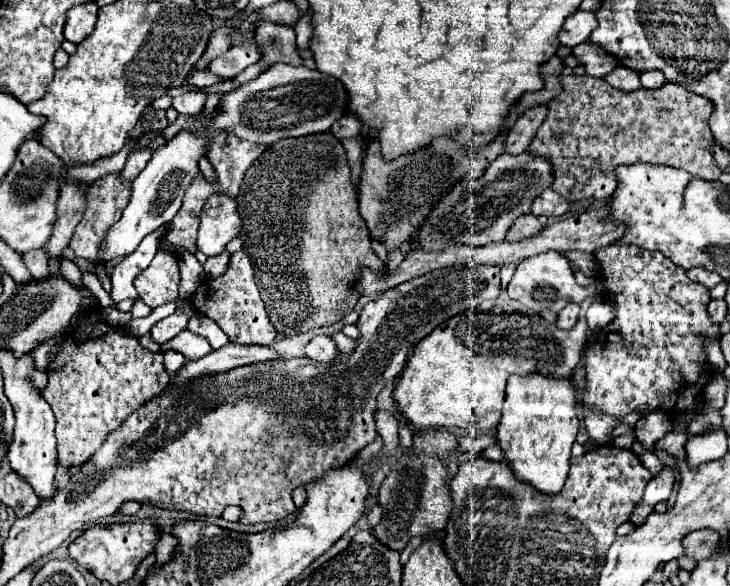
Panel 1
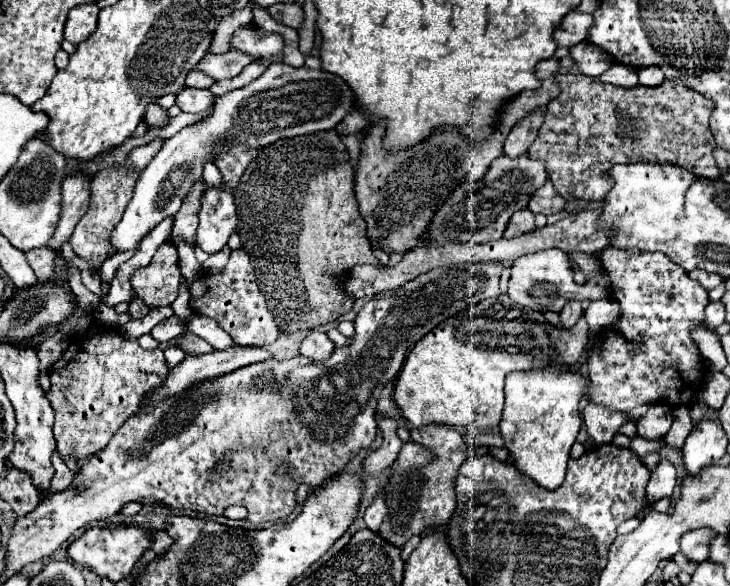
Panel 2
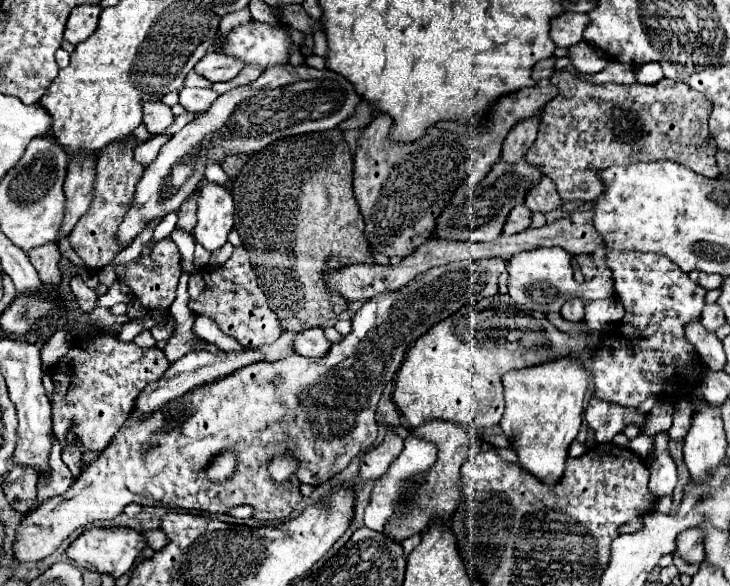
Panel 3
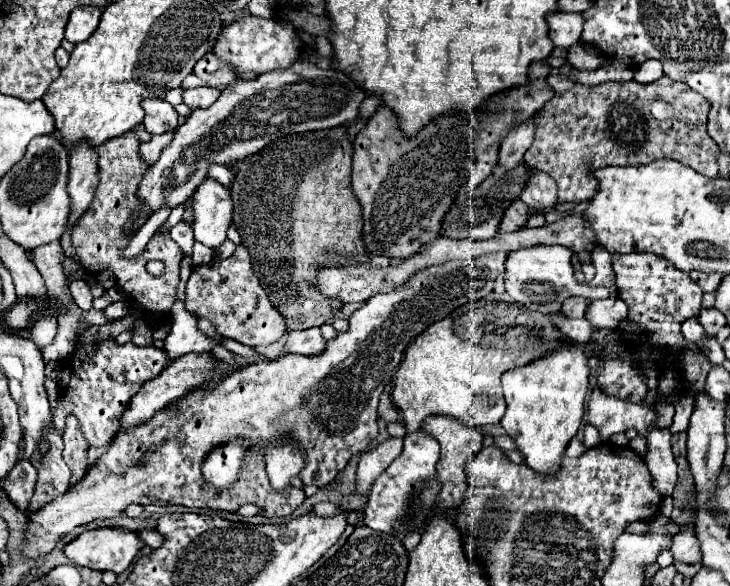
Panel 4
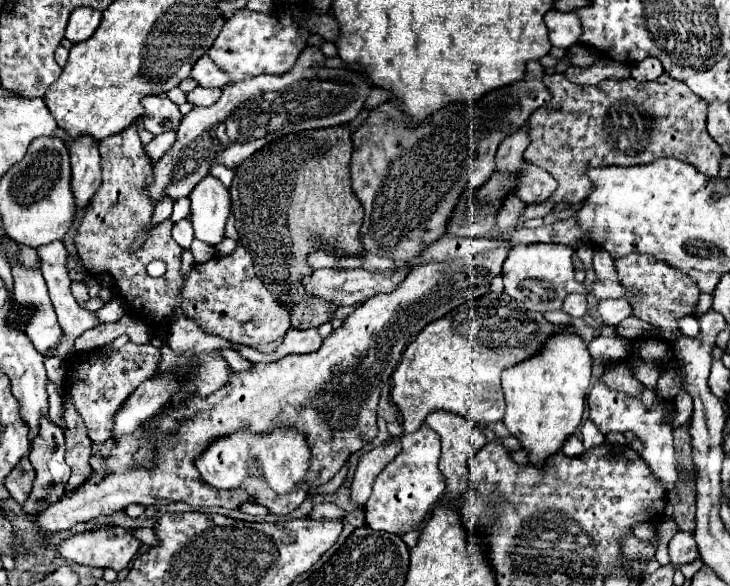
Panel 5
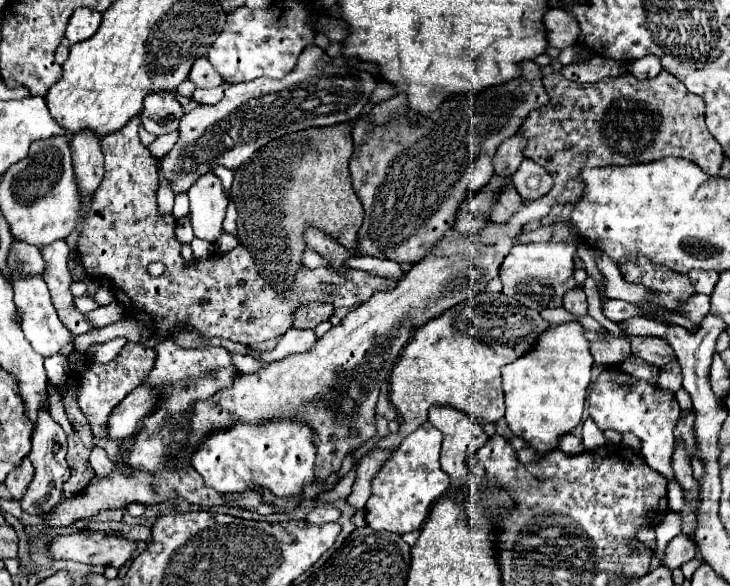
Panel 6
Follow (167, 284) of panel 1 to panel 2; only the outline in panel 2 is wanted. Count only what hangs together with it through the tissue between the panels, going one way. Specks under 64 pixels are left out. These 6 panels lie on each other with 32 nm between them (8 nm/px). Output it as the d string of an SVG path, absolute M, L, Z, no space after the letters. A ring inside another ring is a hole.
M166 240L158 246L150 268L134 270L130 284L136 296L148 308L170 306L178 296L178 282L180 282L178 272L180 272L178 250L170 240Z

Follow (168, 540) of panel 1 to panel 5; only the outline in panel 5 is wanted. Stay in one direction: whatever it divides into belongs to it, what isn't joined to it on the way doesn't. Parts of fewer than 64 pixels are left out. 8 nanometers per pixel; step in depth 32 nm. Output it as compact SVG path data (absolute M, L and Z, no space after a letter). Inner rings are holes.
M124 528L124 530L128 530L128 534L132 534L134 538L138 538L140 542L144 542L148 546L156 546L158 544L152 528Z

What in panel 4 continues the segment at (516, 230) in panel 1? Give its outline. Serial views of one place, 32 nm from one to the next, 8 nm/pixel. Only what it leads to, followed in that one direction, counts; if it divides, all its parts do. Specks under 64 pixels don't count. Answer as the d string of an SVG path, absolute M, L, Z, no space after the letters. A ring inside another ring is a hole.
M514 200L506 210L504 210L504 216L502 216L502 222L500 222L500 228L498 232L500 234L506 234L506 232L514 232L518 230L520 226L526 224L526 214L528 214L528 206L520 200Z

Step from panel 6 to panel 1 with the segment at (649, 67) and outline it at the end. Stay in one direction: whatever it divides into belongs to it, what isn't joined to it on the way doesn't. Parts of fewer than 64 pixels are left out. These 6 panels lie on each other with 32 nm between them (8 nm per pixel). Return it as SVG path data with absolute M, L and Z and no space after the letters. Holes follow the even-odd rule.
M652 70L652 72L642 72L640 74L640 82L644 88L660 88L666 80L664 80L664 74L658 72L658 70Z

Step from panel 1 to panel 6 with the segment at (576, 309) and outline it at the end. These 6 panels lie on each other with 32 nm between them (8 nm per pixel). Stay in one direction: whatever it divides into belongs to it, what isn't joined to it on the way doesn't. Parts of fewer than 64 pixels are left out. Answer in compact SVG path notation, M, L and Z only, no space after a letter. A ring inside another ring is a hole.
M576 286L576 288L572 288L572 292L564 294L564 308L570 314L574 314L576 318L588 314L588 302L586 302L586 294L584 294L582 286Z

